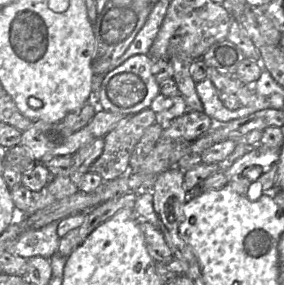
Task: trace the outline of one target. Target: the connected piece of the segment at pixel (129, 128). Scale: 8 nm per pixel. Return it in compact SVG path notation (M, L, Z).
M150 108L125 116L115 129L104 136L103 152L91 164L89 171L99 174L104 181L124 174L129 168L135 145L145 130L155 123L157 115Z

